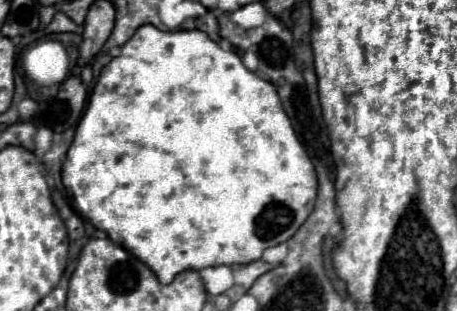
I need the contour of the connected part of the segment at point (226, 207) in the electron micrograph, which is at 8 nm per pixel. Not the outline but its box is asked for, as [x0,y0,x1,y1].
[63,25,317,283]

